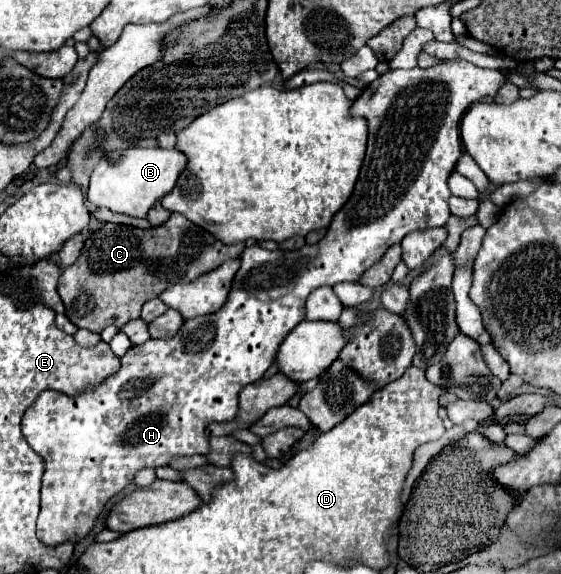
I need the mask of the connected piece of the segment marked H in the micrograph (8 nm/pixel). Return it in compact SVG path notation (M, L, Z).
M450 59L450 61L440 61L436 63L434 67L428 67L428 69L422 69L422 67L414 67L414 69L392 69L384 75L380 75L376 81L372 81L364 93L354 101L354 105L350 107L350 113L352 115L362 115L366 121L368 121L368 149L366 149L366 157L364 157L364 163L362 163L362 169L360 169L360 175L358 175L358 181L356 181L356 187L354 187L354 193L350 195L348 203L334 215L326 235L314 243L314 245L304 245L300 249L294 249L294 251L268 251L268 249L262 249L262 247L248 247L242 255L242 265L238 269L238 273L234 275L234 281L232 281L232 287L230 287L230 293L228 293L228 299L226 303L216 311L216 313L210 313L210 315L202 315L202 317L194 317L194 319L188 319L184 321L184 325L180 327L180 331L172 337L172 339L148 339L144 341L142 345L134 345L128 349L128 353L120 359L122 361L122 367L118 369L118 373L114 373L110 379L106 379L102 385L94 387L92 391L86 391L78 397L68 397L68 395L62 395L62 393L54 393L54 391L44 391L36 403L24 413L24 419L22 419L22 433L26 437L26 441L30 443L30 447L40 453L44 457L44 463L46 463L46 471L44 471L44 477L42 477L42 509L40 509L40 517L38 517L38 537L46 543L46 545L58 545L58 543L64 543L66 539L68 541L80 541L96 523L98 515L102 513L106 501L110 497L114 497L116 493L120 493L132 479L134 479L134 473L142 467L158 467L158 465L168 465L172 457L176 455L194 455L194 453L208 453L208 437L204 435L204 429L218 421L232 421L236 417L236 411L238 411L238 393L242 387L246 387L248 383L254 383L258 381L264 371L274 363L274 355L276 355L276 349L278 345L282 343L282 339L300 323L304 321L304 303L306 303L306 297L318 289L318 287L334 287L336 283L342 283L342 281L358 281L362 277L362 273L372 265L376 263L384 251L398 243L402 237L406 237L410 231L416 231L416 229L428 229L428 227L438 227L438 225L446 225L448 217L450 217L450 209L448 209L448 197L452 195L450 189L448 189L448 177L450 173L454 171L456 167L456 161L460 159L462 155L462 141L460 141L460 119L464 115L464 111L484 99L484 97L494 97L496 91L506 83L506 75L502 71L496 71L496 69L482 69L482 67L476 67L474 63L470 61L464 61L464 59Z

